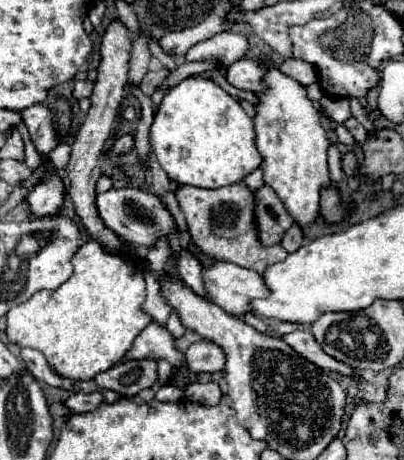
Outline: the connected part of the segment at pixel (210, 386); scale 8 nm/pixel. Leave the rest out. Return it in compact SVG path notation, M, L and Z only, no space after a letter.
M192 383L186 389L186 399L192 403L200 403L200 405L216 405L220 403L220 387L216 383Z

